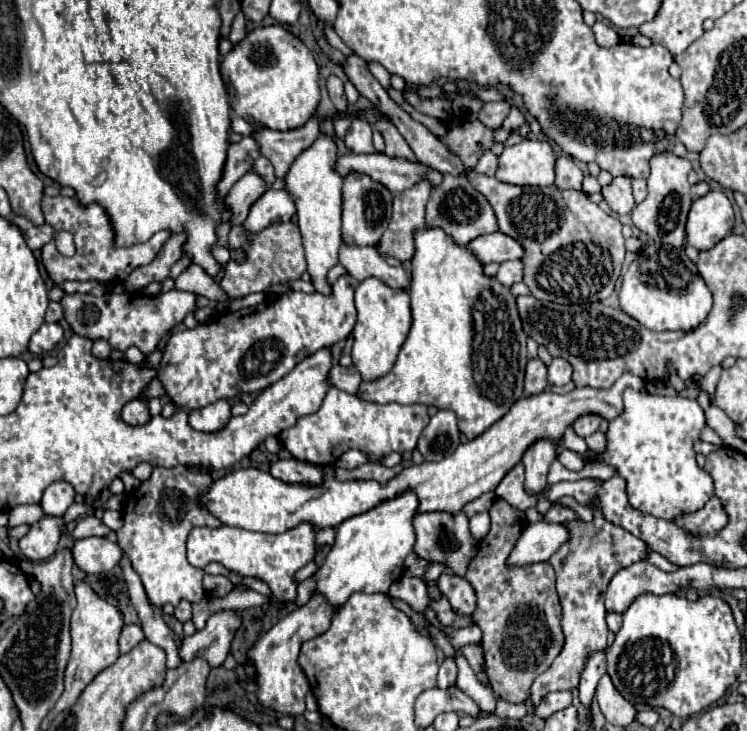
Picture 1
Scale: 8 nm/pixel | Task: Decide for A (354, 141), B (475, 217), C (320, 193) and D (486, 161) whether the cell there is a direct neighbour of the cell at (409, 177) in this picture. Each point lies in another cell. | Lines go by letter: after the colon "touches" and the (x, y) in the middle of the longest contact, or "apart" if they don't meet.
A: touches (362, 153)
B: touches (439, 182)
C: touches (335, 170)
D: apart

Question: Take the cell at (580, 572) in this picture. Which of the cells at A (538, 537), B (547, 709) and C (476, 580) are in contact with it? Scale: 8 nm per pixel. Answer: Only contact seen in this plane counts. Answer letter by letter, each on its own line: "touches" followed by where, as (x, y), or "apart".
A: touches (563, 542)
B: touches (551, 691)
C: touches (560, 627)

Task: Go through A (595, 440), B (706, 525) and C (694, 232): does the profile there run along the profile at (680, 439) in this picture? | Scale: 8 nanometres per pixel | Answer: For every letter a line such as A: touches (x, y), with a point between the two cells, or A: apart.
A: touches (603, 450)
B: touches (694, 512)
C: apart

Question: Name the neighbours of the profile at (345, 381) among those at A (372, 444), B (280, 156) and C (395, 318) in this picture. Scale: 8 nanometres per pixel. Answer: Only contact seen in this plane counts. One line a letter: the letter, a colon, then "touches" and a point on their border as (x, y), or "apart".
A: touches (342, 390)
B: apart
C: touches (358, 371)

